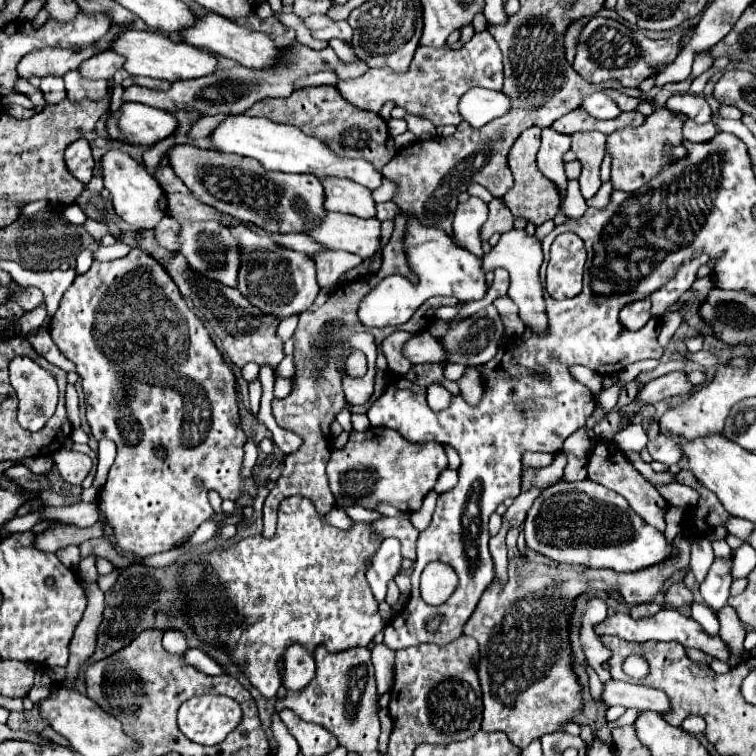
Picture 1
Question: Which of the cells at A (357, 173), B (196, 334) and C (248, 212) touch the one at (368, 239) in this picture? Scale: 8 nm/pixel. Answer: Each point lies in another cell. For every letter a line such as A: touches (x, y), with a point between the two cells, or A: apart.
A: apart
B: apart
C: touches (317, 225)

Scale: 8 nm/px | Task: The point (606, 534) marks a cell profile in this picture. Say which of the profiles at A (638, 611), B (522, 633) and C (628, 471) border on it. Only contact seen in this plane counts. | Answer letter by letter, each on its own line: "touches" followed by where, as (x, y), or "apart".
A: apart
B: touches (614, 570)
C: touches (627, 502)

